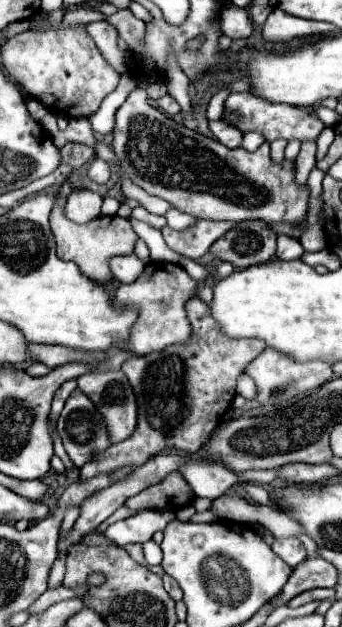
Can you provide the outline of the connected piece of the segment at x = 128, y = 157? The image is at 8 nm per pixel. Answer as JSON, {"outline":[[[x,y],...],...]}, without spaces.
{"outline":[[[135,89],[117,109],[113,151],[129,177],[149,195],[169,201],[175,209],[211,221],[289,221],[305,217],[309,187],[295,183],[295,161],[273,163],[269,143],[257,151],[229,149],[215,139],[185,129],[151,107],[145,89]]]}

